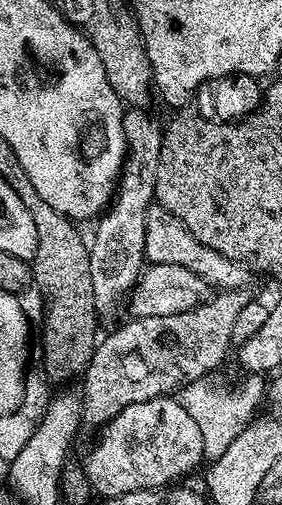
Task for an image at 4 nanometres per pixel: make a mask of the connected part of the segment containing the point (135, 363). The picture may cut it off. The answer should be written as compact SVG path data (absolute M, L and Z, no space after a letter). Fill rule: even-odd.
M222 290L214 294L213 299L189 312L175 313L173 316L143 316L130 318L130 323L117 327L109 336L98 342L93 351L91 361L83 376L83 406L81 417L94 429L110 423L127 405L139 405L139 401L151 401L162 396L169 397L186 383L202 382L221 362L229 351L229 342L233 339L233 331L238 330L241 314L247 302L244 290Z

